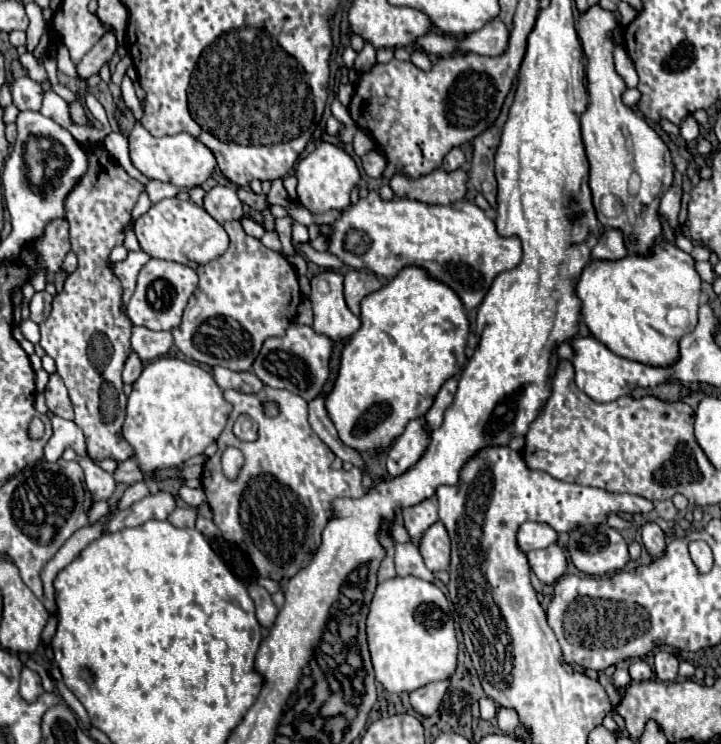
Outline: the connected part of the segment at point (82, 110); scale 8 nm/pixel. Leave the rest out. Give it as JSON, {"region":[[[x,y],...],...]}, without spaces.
{"region":[[[78,98],[74,104],[68,104],[70,106],[70,116],[76,124],[84,124],[86,122],[86,106],[84,102]]]}

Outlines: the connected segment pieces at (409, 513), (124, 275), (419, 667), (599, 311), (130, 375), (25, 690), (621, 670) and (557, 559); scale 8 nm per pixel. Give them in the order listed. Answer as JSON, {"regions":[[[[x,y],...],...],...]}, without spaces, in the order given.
{"regions":[[[[428,498],[426,502],[420,502],[418,506],[402,508],[402,518],[404,518],[404,526],[408,530],[412,544],[418,546],[422,540],[422,534],[438,520],[436,500]]],[[[142,250],[138,252],[128,252],[128,256],[122,262],[114,262],[114,274],[120,278],[122,286],[124,286],[124,306],[128,304],[134,288],[136,288],[136,276],[140,272],[140,268],[150,260],[150,256]]],[[[396,576],[378,584],[366,620],[366,634],[376,680],[388,692],[412,692],[430,682],[448,680],[456,672],[458,640],[450,604],[432,582],[416,576]]],[[[660,242],[652,256],[590,262],[576,292],[582,300],[584,322],[596,340],[622,358],[666,368],[678,362],[678,340],[696,326],[698,310],[694,310],[694,298],[700,296],[700,284],[694,258],[674,244]]],[[[132,352],[132,354],[130,354],[130,358],[126,360],[126,366],[124,366],[124,372],[122,372],[124,382],[126,382],[126,384],[136,382],[136,380],[138,380],[138,376],[140,376],[140,372],[142,372],[142,368],[144,368],[144,362],[138,358],[138,354],[136,354],[136,352]]],[[[24,668],[22,670],[22,676],[20,676],[20,696],[26,700],[26,702],[36,702],[36,698],[44,692],[42,684],[40,684],[40,676],[30,670],[30,668]]],[[[618,666],[616,672],[614,672],[614,676],[612,676],[612,680],[614,680],[614,686],[616,686],[616,688],[626,688],[626,686],[630,684],[628,668],[626,668],[626,666]]],[[[552,544],[542,550],[530,550],[528,562],[532,572],[538,576],[538,580],[550,586],[566,574],[566,556],[558,548],[558,544]]]]}

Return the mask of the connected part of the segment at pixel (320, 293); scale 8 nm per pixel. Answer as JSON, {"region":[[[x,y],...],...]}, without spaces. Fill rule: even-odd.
{"region":[[[322,272],[312,278],[310,302],[314,308],[314,330],[330,340],[346,340],[360,328],[360,318],[354,316],[342,294],[344,276],[338,272]]]}

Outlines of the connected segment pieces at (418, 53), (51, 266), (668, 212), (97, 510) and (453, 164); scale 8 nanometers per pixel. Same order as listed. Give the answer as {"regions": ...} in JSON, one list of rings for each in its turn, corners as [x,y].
{"regions":[[[[412,50],[412,54],[410,54],[410,60],[420,68],[420,70],[430,70],[430,58],[428,58],[428,54],[426,52],[422,52],[422,50]]],[[[64,218],[54,220],[46,228],[44,236],[34,242],[34,248],[40,254],[38,266],[42,266],[50,274],[54,274],[62,266],[64,256],[70,250],[70,242],[68,242],[68,222]]],[[[672,186],[660,202],[660,214],[668,218],[670,226],[678,226],[678,214],[680,214],[680,204],[682,204],[682,188],[680,186]]],[[[102,500],[95,503],[90,509],[88,515],[89,524],[94,524],[94,522],[97,522],[100,518],[102,518],[102,516],[105,516],[109,509],[110,505],[107,500]]],[[[452,148],[452,150],[446,154],[442,168],[444,168],[446,172],[454,172],[454,170],[462,168],[462,166],[464,166],[464,162],[466,162],[466,158],[464,158],[464,152],[462,152],[460,148]]]]}

